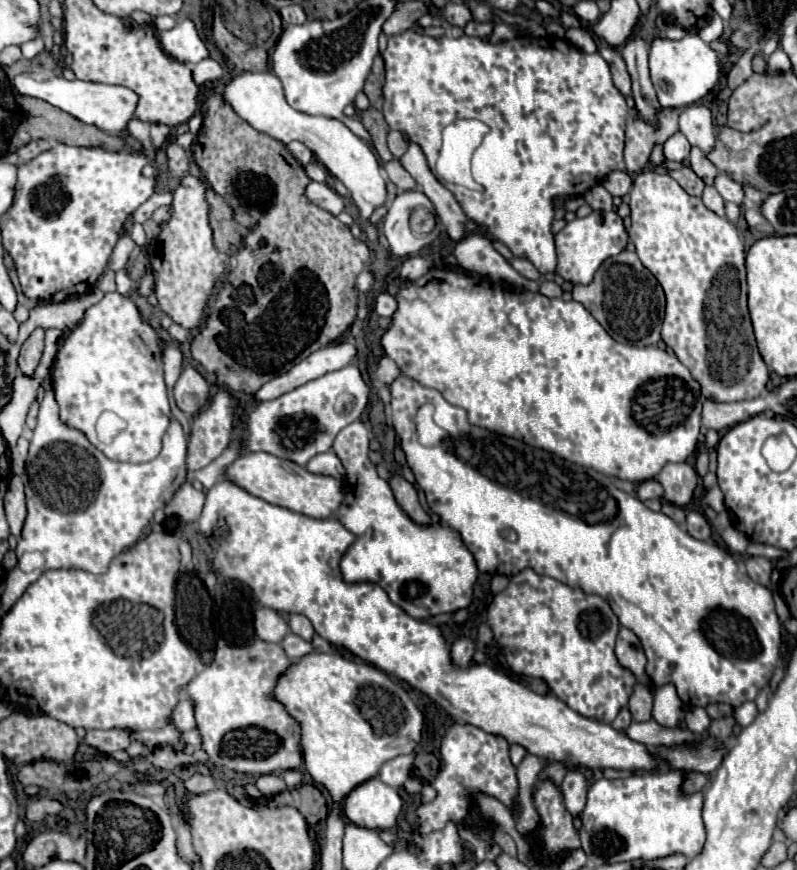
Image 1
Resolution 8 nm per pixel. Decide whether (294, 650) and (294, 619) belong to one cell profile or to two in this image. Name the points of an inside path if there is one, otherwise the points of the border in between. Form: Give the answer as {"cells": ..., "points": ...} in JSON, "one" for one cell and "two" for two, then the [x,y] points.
{"cells":"two","points":[[290,631],[293,634],[297,634],[297,636],[303,638],[303,640],[306,640],[307,642],[311,643]]}

